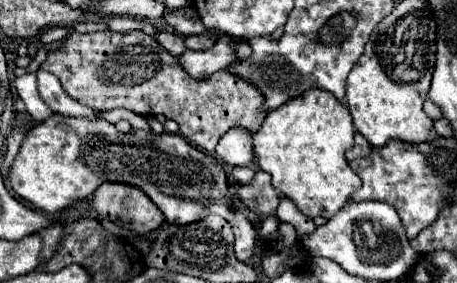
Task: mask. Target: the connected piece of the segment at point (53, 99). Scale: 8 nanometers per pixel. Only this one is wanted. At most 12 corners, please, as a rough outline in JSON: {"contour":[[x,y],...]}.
{"contour":[[38,69],[38,91],[54,113],[100,119],[94,109],[70,99],[56,75]]}

